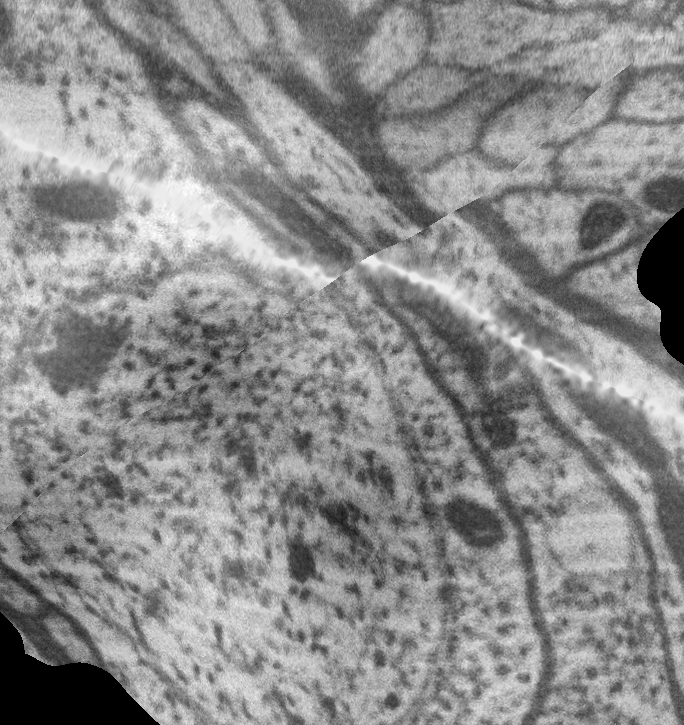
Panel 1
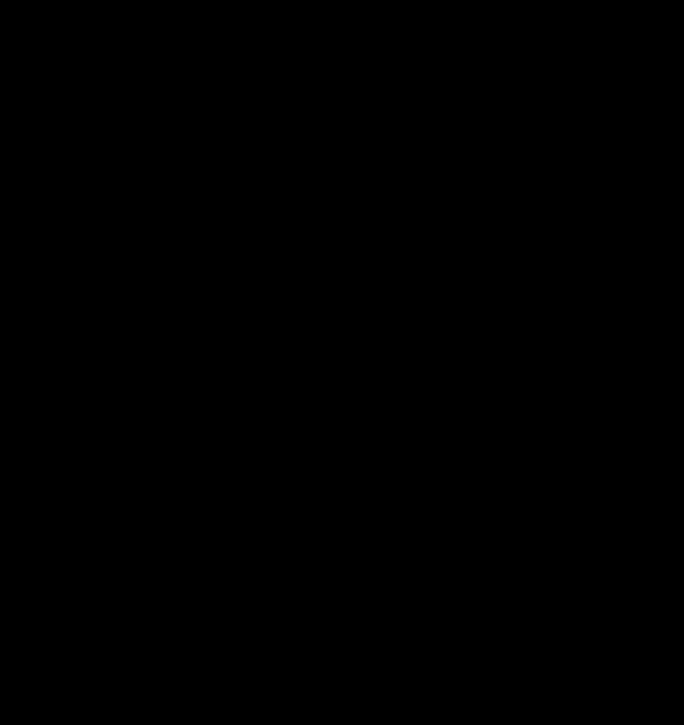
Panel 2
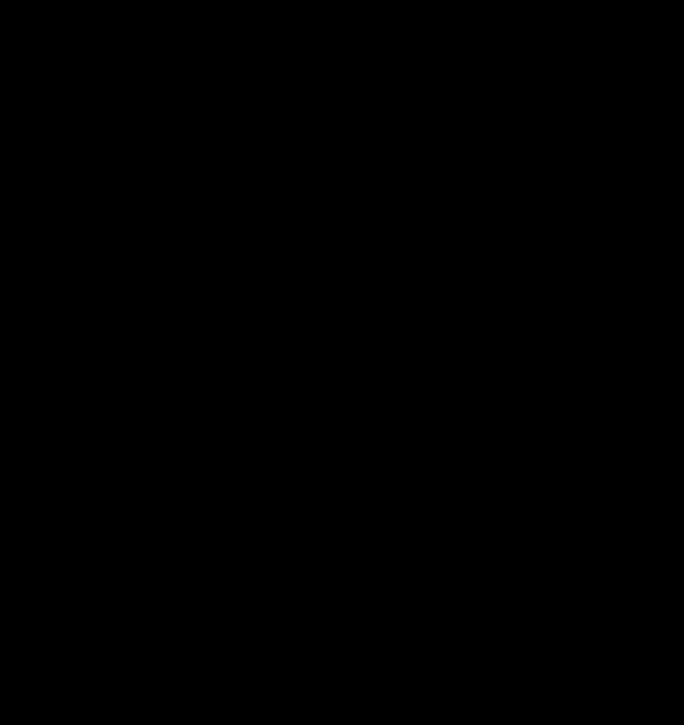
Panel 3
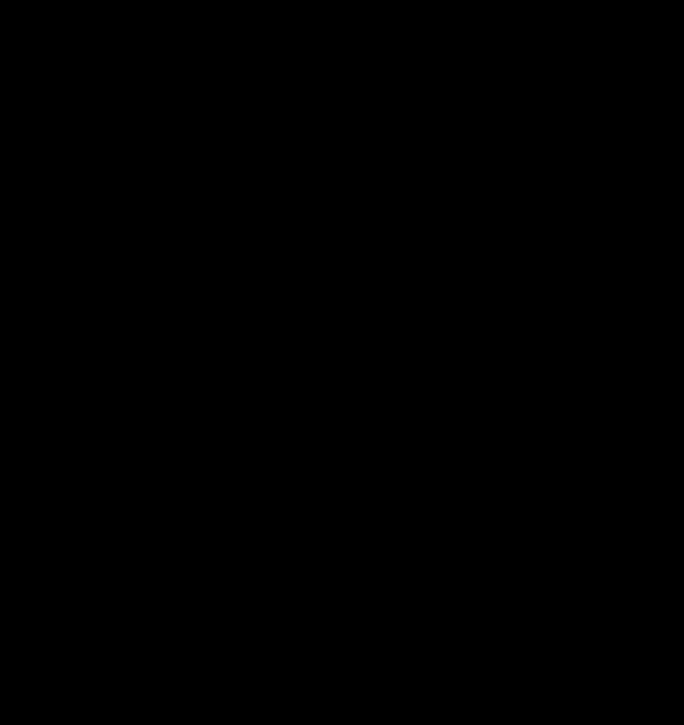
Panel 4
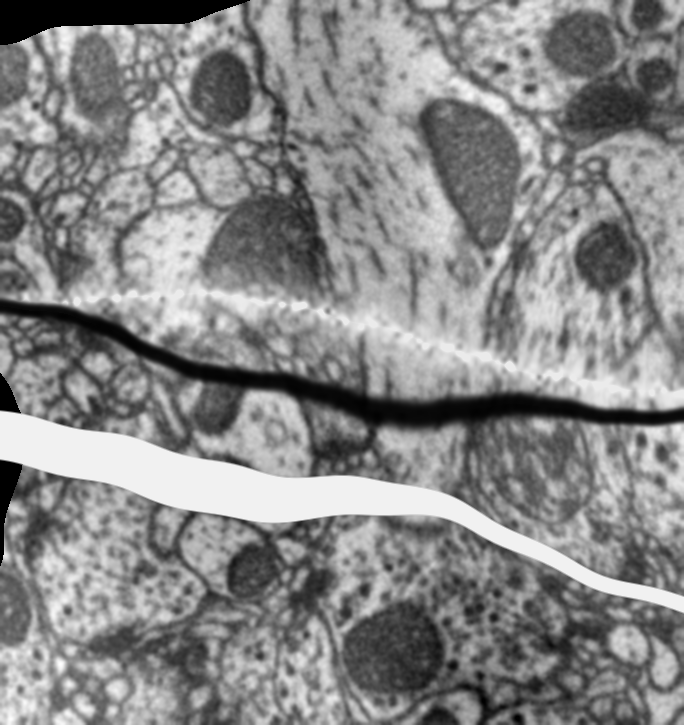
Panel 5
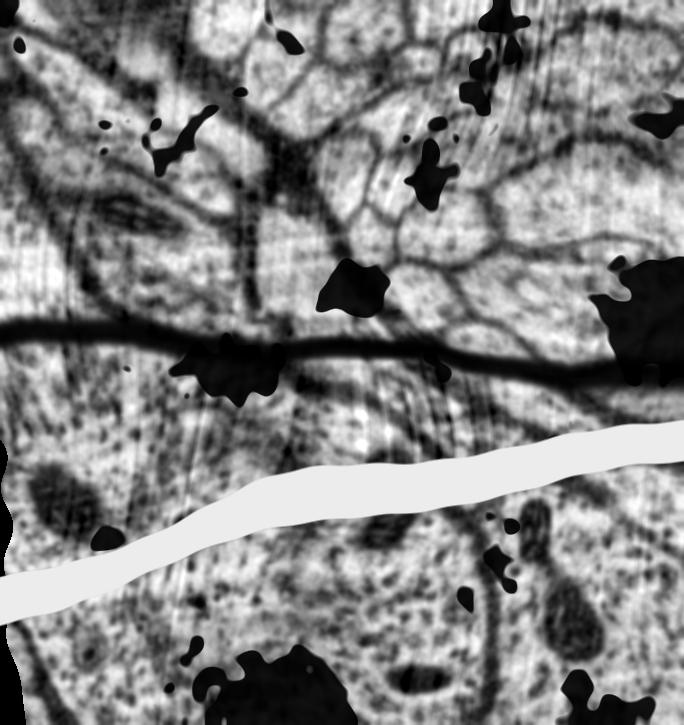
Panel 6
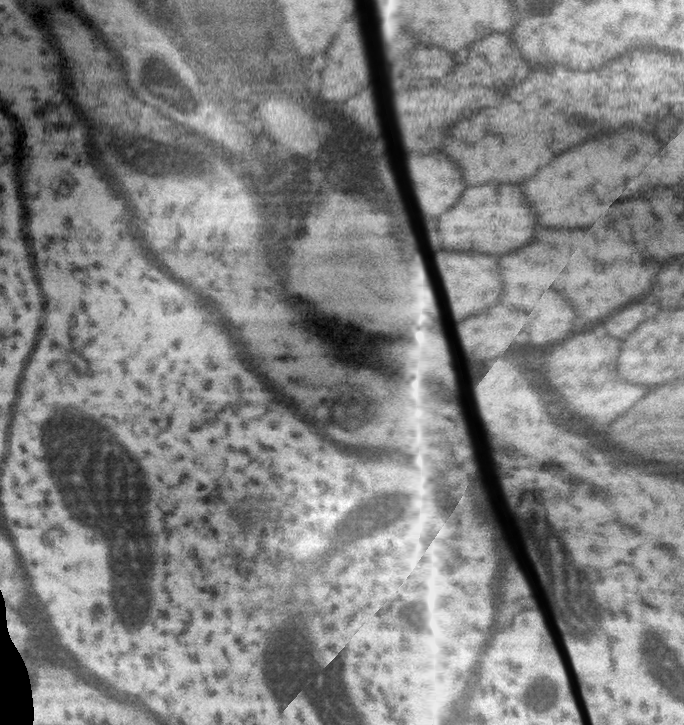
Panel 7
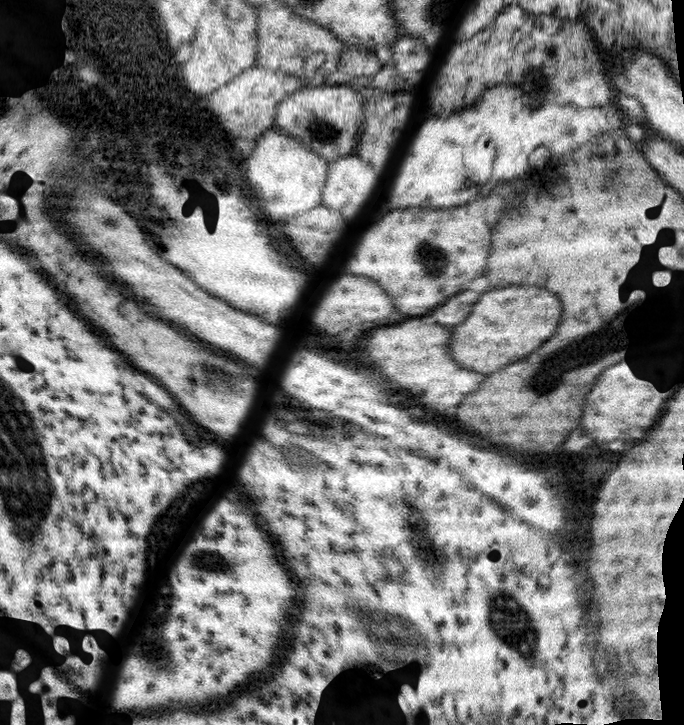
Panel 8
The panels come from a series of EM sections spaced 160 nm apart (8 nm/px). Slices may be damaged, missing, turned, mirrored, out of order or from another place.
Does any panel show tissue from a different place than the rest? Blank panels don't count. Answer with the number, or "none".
5

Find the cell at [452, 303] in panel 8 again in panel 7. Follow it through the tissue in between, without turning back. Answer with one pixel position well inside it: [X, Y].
[618, 325]

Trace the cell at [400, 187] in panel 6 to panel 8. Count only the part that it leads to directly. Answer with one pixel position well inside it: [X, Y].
[353, 190]

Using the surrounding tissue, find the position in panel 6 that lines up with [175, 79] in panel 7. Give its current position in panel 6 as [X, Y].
[88, 118]

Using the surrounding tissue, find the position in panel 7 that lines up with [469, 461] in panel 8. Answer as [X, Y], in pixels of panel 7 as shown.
[600, 492]

